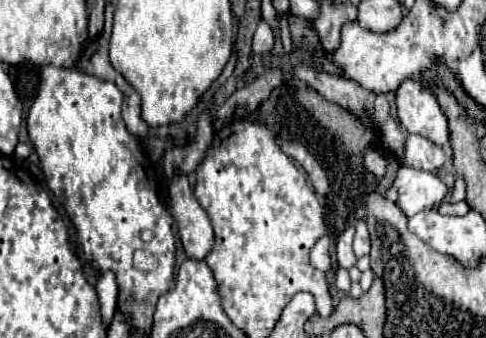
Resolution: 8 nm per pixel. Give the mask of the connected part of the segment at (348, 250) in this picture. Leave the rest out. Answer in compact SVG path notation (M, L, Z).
M351 225L349 229L345 229L345 233L337 241L337 261L345 269L351 269L357 263L357 259L353 255L353 247L351 247L353 235L355 235L355 225Z

